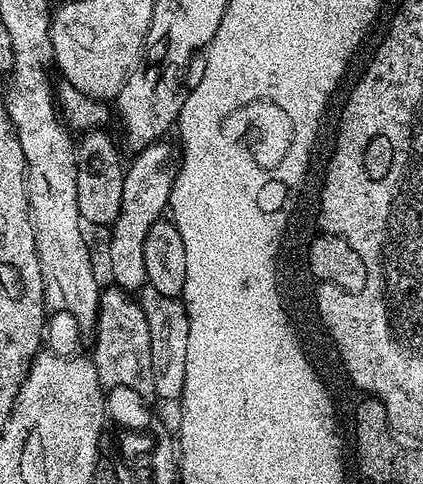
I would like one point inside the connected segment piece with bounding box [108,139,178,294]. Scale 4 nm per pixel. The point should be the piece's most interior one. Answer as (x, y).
(148, 182)

